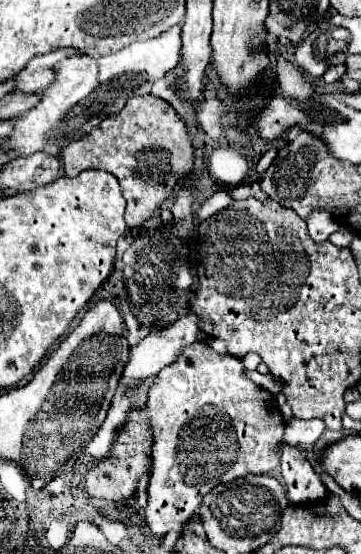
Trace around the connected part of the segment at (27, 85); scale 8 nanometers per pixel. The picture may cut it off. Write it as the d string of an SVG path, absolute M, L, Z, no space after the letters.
M60 49L42 57L34 57L24 71L18 73L18 85L16 89L20 91L38 91L38 89L46 89L54 79L54 65L56 61L60 61L62 57L70 57L70 55L78 55L72 49Z

